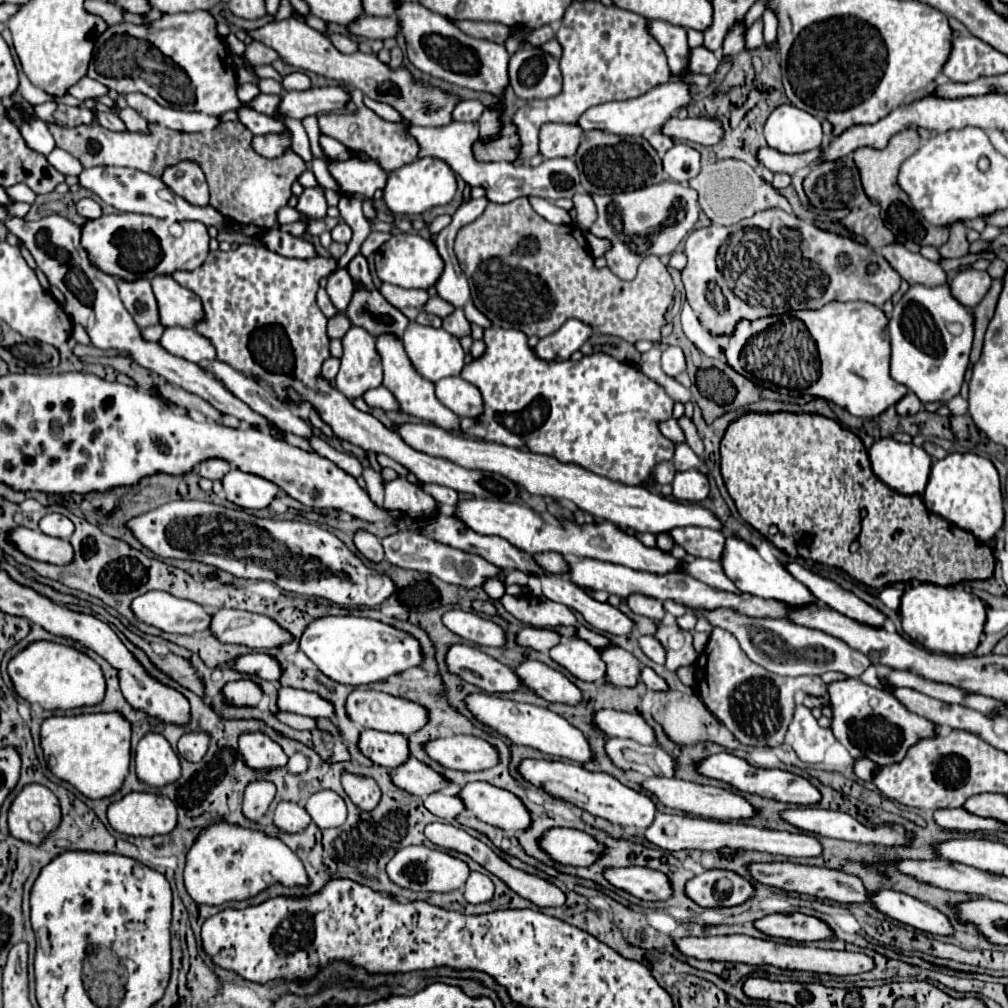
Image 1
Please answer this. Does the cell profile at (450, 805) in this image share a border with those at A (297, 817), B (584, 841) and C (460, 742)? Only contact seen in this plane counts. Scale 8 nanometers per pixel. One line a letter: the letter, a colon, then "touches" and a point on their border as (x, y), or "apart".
A: apart
B: apart
C: apart

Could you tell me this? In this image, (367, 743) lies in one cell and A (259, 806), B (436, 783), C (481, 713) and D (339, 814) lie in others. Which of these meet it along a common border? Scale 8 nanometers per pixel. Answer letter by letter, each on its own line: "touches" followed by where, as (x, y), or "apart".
A: apart
B: touches (399, 764)
C: apart
D: apart

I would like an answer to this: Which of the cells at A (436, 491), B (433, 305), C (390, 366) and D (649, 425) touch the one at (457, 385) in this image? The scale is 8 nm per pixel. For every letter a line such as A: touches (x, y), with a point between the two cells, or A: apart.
A: apart
B: apart
C: touches (444, 404)
D: touches (479, 395)

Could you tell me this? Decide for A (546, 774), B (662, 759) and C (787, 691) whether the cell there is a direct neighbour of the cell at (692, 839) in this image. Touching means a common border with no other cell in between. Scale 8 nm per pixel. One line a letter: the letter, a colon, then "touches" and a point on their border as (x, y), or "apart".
A: touches (651, 822)
B: apart
C: apart

